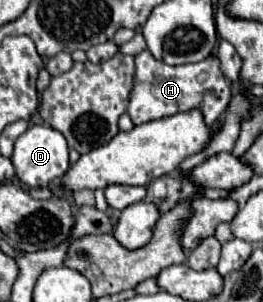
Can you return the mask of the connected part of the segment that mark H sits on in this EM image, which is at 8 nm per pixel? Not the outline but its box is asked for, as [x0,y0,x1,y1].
[128,49,232,125]

